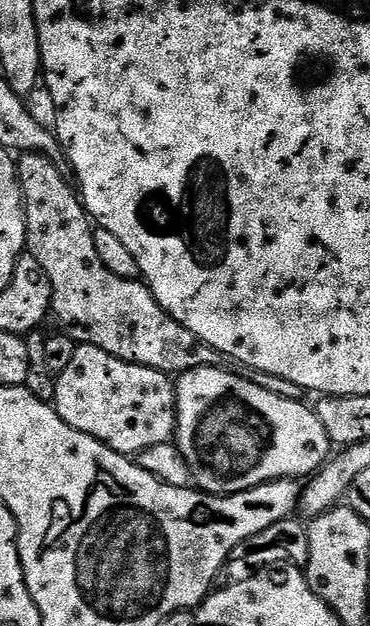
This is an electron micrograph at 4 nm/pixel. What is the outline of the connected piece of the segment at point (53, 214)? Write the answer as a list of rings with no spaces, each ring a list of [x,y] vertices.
[[[29,152],[21,155],[16,160],[16,176],[20,180],[20,193],[24,199],[24,217],[26,218],[26,230],[28,231],[28,242],[26,245],[27,251],[34,258],[38,258],[38,262],[42,265],[42,270],[46,270],[46,278],[50,278],[50,286],[52,287],[52,311],[51,315],[56,316],[56,320],[61,324],[63,335],[69,336],[71,340],[76,341],[77,344],[93,344],[102,350],[106,350],[106,354],[110,354],[119,360],[125,360],[131,364],[138,366],[146,366],[153,368],[159,372],[166,372],[169,374],[179,374],[188,372],[192,368],[224,368],[226,364],[226,357],[221,352],[216,352],[210,346],[201,344],[196,339],[194,334],[190,334],[190,330],[186,330],[186,326],[182,326],[173,316],[161,306],[158,301],[152,297],[152,291],[149,290],[148,285],[140,280],[123,280],[118,278],[118,274],[110,274],[110,270],[106,270],[106,266],[102,266],[102,258],[98,258],[98,254],[94,250],[94,238],[92,237],[94,231],[93,221],[90,219],[87,212],[84,211],[83,203],[78,195],[77,189],[70,183],[69,177],[58,170],[54,166],[54,162],[50,162],[38,152]]]

